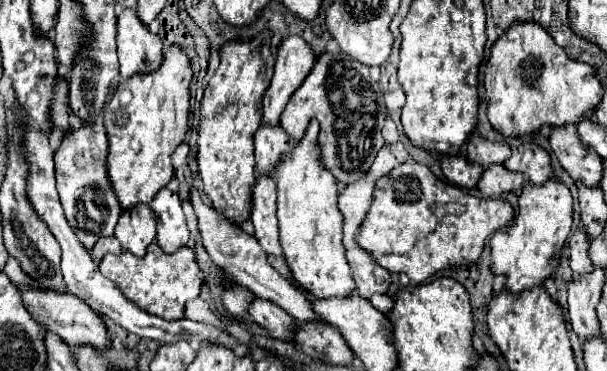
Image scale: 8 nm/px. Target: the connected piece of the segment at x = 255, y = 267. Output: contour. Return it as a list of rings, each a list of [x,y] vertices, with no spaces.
[[[193,188],[191,190],[191,200],[193,200],[193,206],[195,206],[195,214],[197,214],[197,220],[199,220],[199,230],[201,230],[201,236],[203,236],[203,246],[207,248],[211,260],[221,266],[225,272],[229,272],[233,276],[233,280],[245,288],[249,288],[255,296],[259,298],[267,298],[271,302],[275,302],[277,306],[281,306],[285,312],[289,312],[293,318],[305,322],[305,320],[315,320],[319,318],[309,302],[305,300],[305,296],[301,296],[301,292],[291,286],[267,260],[267,252],[257,244],[257,238],[243,232],[237,224],[229,222],[223,214],[219,214],[213,206],[209,206],[205,200],[203,200],[203,194]]]

